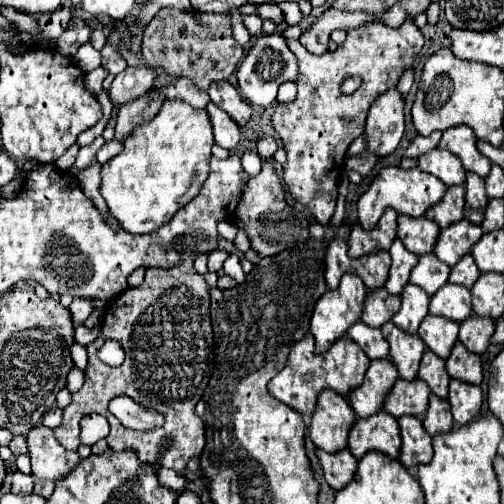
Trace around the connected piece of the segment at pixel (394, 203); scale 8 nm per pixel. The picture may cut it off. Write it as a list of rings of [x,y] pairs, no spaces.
[[[398,166],[382,168],[380,174],[372,180],[366,194],[362,194],[358,200],[358,224],[364,226],[364,230],[372,230],[386,208],[392,208],[398,214],[404,214],[410,218],[420,218],[426,214],[430,206],[438,204],[444,198],[444,192],[446,192],[444,182],[440,182],[438,178],[432,178],[430,174],[424,174],[418,168],[412,168],[412,170],[402,170]]]

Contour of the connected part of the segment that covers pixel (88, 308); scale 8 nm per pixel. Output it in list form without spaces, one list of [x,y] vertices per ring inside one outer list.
[[[74,298],[74,302],[72,302],[70,308],[68,308],[74,326],[84,324],[84,320],[92,314],[92,310],[94,310],[94,308],[92,308],[92,300],[88,300],[88,298]]]

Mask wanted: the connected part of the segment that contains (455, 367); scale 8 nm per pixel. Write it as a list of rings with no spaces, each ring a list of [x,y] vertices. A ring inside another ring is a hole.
[[[460,342],[452,348],[452,354],[446,360],[446,370],[452,378],[462,380],[466,384],[480,384],[482,382],[482,362],[478,354],[468,352]]]

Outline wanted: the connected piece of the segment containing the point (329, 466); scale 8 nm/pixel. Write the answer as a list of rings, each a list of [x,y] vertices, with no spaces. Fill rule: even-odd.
[[[348,448],[340,450],[336,454],[316,450],[316,456],[320,458],[324,478],[330,484],[332,490],[342,490],[348,482],[352,482],[354,474],[356,474],[356,468],[358,468],[358,460],[352,458]]]

